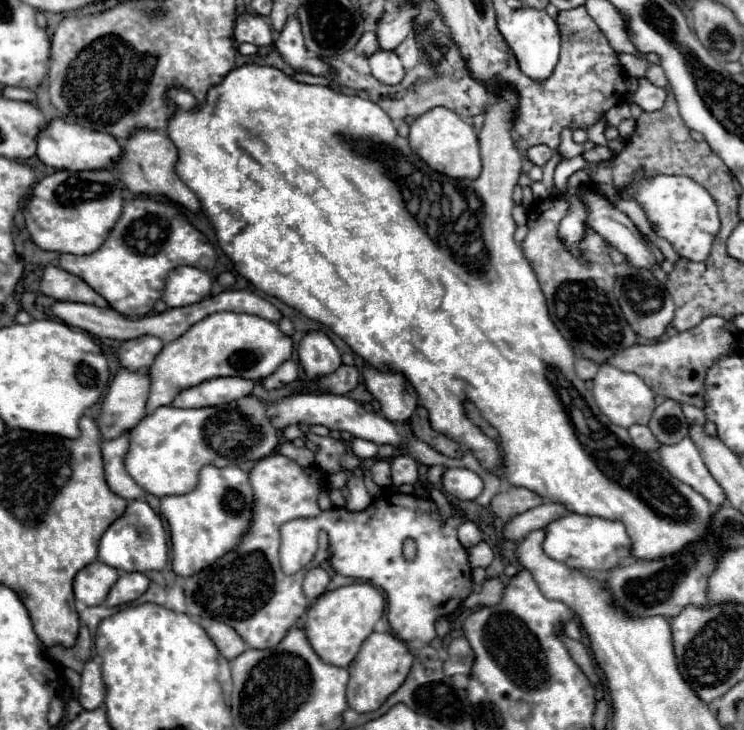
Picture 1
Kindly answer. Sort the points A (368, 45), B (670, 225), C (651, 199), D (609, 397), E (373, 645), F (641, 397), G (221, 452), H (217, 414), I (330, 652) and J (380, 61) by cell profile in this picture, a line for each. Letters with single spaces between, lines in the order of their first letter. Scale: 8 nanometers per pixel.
A
B C
D F
E
G H
I
J

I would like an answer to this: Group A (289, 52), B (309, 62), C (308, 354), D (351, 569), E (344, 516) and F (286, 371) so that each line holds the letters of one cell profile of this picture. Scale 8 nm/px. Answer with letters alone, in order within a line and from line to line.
A B
C
D E
F

